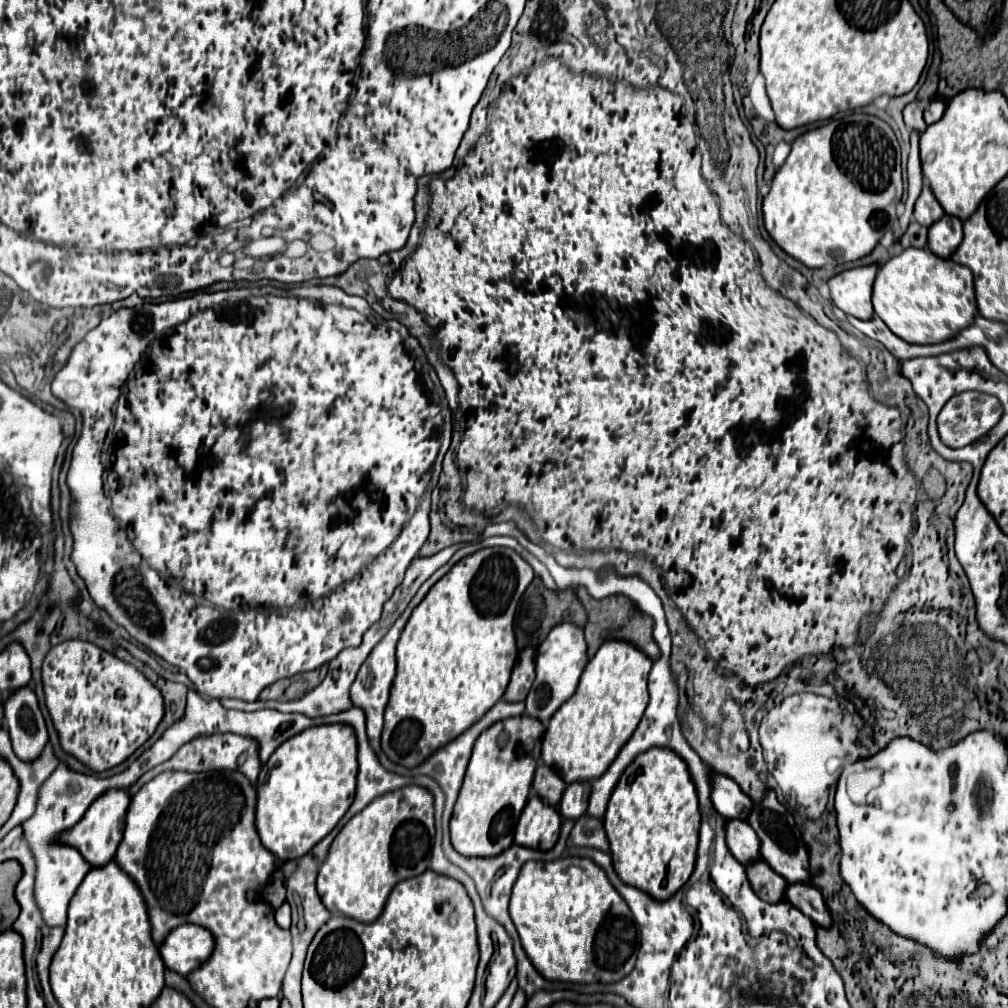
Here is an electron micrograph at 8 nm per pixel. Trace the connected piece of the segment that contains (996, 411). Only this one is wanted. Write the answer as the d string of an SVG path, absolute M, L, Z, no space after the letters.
M961 392L943 406L937 418L937 426L939 436L947 446L963 448L969 442L975 442L981 436L985 436L993 426L997 426L999 420L1001 420L1001 402L997 402L997 398L983 392Z

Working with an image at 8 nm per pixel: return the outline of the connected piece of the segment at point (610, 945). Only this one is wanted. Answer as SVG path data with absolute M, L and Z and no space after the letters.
M561 856L551 862L529 860L513 886L509 914L523 950L547 980L617 982L635 966L637 924L627 902L593 860L575 856Z

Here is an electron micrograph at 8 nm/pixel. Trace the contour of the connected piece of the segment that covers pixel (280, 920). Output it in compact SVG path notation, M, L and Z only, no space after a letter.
M283 902L283 904L275 911L275 920L278 926L287 930L291 926L291 906L289 902Z

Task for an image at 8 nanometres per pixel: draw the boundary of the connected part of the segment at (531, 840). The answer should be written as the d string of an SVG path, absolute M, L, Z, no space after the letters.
M531 798L519 818L515 842L529 848L549 850L555 846L561 830L561 814L555 806L545 806L541 798Z

